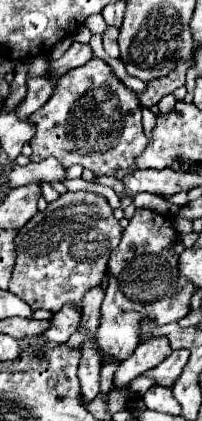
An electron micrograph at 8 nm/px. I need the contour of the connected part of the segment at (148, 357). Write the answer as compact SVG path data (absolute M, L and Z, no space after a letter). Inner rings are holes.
M153 336L151 340L143 340L133 356L121 362L121 366L115 372L115 384L117 386L127 386L131 380L141 376L143 372L155 368L159 362L163 362L169 354L173 352L167 336Z

